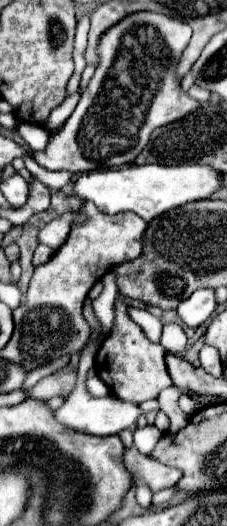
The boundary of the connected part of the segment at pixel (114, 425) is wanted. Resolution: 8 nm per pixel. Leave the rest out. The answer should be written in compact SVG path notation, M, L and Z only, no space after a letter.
M82 352L80 366L78 366L76 386L68 394L68 398L64 400L64 404L58 410L54 410L56 422L60 422L66 428L72 428L76 432L84 432L84 434L92 434L92 436L110 436L110 434L118 434L124 428L134 428L138 416L142 414L142 410L136 404L122 402L118 398L112 398L112 396L98 398L98 396L92 396L88 392L88 388L86 388L86 372L88 372L88 368L92 368L92 360L94 360L92 352Z

